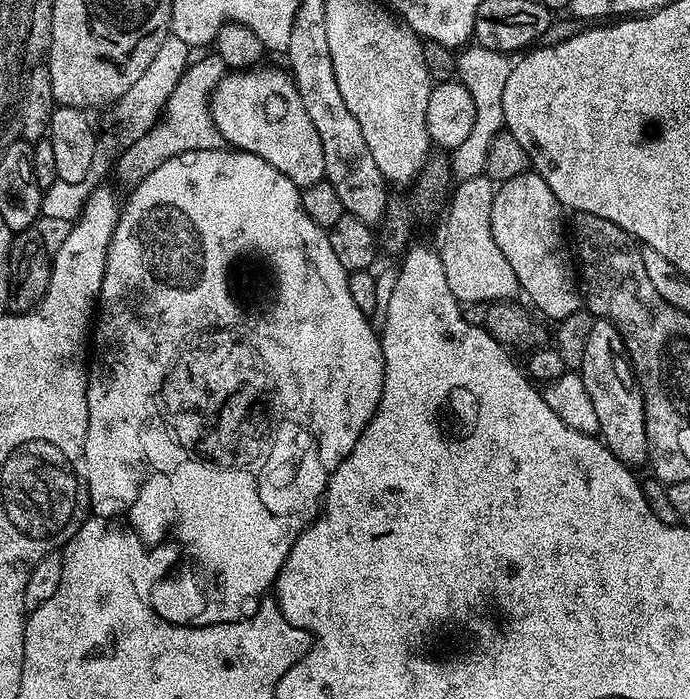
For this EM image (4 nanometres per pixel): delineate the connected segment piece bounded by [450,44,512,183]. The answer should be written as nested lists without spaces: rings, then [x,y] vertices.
[[[477,44],[463,49],[457,57],[457,79],[470,92],[475,106],[475,120],[472,124],[472,130],[470,130],[468,138],[453,149],[450,156],[452,177],[457,183],[481,176],[485,171],[491,143],[504,125],[502,95],[506,88],[506,79],[509,78],[511,65],[511,61],[505,53],[492,51]]]

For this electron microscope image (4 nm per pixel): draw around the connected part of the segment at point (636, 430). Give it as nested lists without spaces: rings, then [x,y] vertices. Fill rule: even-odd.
[[[593,319],[586,341],[586,351],[579,368],[582,382],[590,394],[590,402],[598,413],[598,436],[626,467],[636,470],[639,464],[647,465],[648,439],[646,438],[646,418],[644,399],[640,393],[640,381],[632,370],[627,357],[628,351],[618,330],[608,320]]]

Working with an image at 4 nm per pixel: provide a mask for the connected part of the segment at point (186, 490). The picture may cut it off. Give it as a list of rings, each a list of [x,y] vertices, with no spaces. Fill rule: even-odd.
[[[224,146],[218,149],[180,153],[176,157],[172,157],[162,163],[162,166],[158,166],[152,174],[135,185],[131,192],[132,197],[129,198],[128,204],[126,200],[123,205],[120,220],[116,224],[112,241],[108,247],[106,270],[104,271],[102,286],[100,287],[98,311],[95,313],[94,327],[90,332],[90,348],[91,351],[93,348],[96,353],[93,356],[91,353],[90,363],[87,365],[88,429],[86,430],[86,446],[84,447],[84,473],[88,479],[88,498],[91,507],[98,509],[99,512],[121,512],[121,510],[132,507],[140,507],[142,512],[143,510],[146,512],[160,511],[161,513],[153,521],[147,520],[147,518],[141,519],[140,525],[143,530],[150,534],[149,540],[153,540],[155,535],[159,535],[163,531],[165,522],[182,527],[180,542],[188,542],[188,548],[192,548],[192,552],[196,552],[196,556],[200,556],[200,564],[204,564],[204,568],[208,568],[208,576],[212,576],[212,584],[208,584],[208,592],[180,592],[180,582],[177,582],[175,586],[170,586],[169,584],[158,586],[153,592],[156,599],[156,607],[169,620],[191,621],[196,627],[200,627],[202,625],[215,624],[216,622],[229,624],[234,621],[236,616],[245,616],[245,618],[249,619],[260,608],[261,600],[265,599],[267,595],[266,590],[268,589],[269,591],[275,585],[276,576],[282,570],[282,566],[294,546],[297,535],[303,532],[320,515],[322,497],[328,489],[328,480],[331,478],[332,472],[354,450],[362,430],[368,425],[370,418],[376,412],[380,395],[384,389],[384,355],[382,354],[380,337],[371,319],[362,310],[358,310],[358,306],[354,306],[354,298],[350,298],[350,286],[348,285],[349,272],[344,269],[342,262],[338,262],[338,257],[334,255],[334,250],[328,241],[327,231],[319,228],[310,218],[310,214],[306,214],[306,210],[302,206],[302,198],[300,197],[301,189],[297,188],[294,182],[290,182],[290,178],[286,178],[286,174],[274,170],[274,166],[270,166],[270,162],[266,162],[249,152],[229,150]],[[196,536],[201,536],[204,539],[204,544],[202,542],[197,543],[198,538]]]

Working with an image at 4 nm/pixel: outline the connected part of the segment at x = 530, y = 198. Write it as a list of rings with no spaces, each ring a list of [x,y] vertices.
[[[534,170],[520,173],[516,177],[501,183],[499,187],[496,188],[496,197],[492,203],[492,213],[490,214],[494,242],[498,242],[498,250],[502,250],[502,255],[506,258],[506,262],[510,262],[510,270],[514,270],[514,274],[520,283],[520,292],[523,293],[523,295],[528,295],[529,301],[527,300],[527,303],[548,322],[559,322],[566,318],[570,318],[570,314],[579,312],[582,308],[582,288],[578,283],[578,272],[574,267],[574,260],[570,255],[569,249],[568,252],[564,249],[564,236],[566,240],[566,216],[564,220],[564,215],[566,215],[565,209],[558,202],[558,198],[554,198],[554,190],[550,190],[550,186],[546,186],[544,179],[542,179]]]

